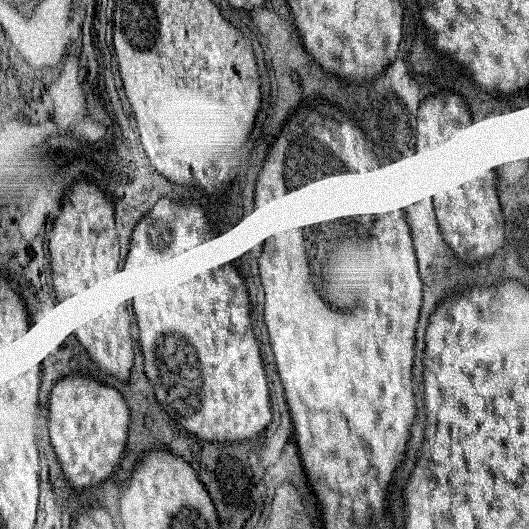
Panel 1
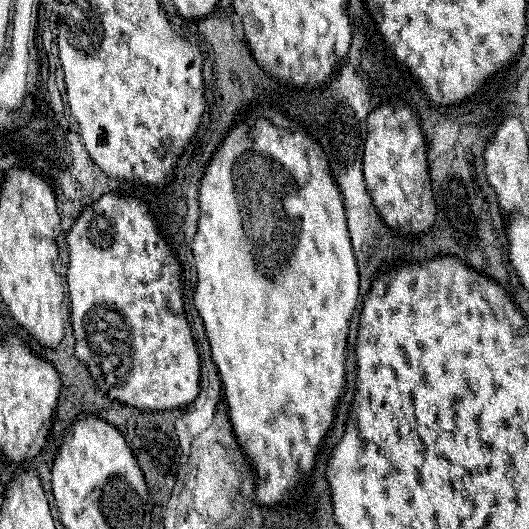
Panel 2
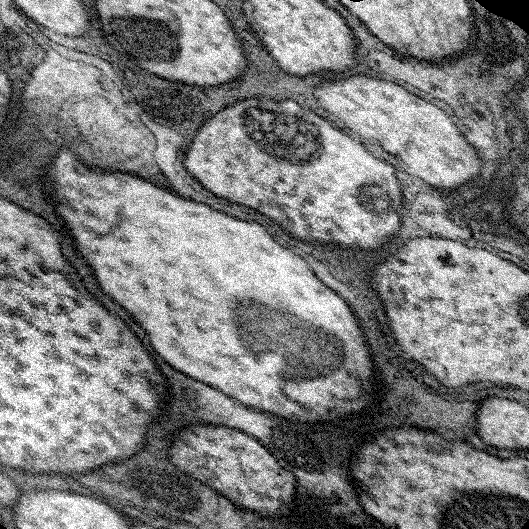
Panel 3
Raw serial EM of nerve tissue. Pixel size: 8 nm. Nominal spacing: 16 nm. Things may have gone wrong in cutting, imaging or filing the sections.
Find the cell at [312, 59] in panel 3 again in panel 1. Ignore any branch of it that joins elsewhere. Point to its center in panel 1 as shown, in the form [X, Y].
[87, 419]

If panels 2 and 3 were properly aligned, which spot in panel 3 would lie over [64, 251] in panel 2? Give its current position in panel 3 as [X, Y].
[382, 156]

